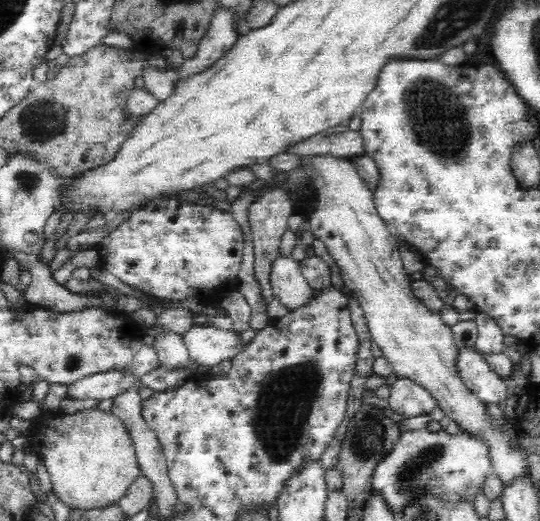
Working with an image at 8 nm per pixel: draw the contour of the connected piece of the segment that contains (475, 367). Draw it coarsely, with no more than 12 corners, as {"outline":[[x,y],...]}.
{"outline":[[475,348],[458,350],[455,369],[484,404],[507,400],[505,381]]}

